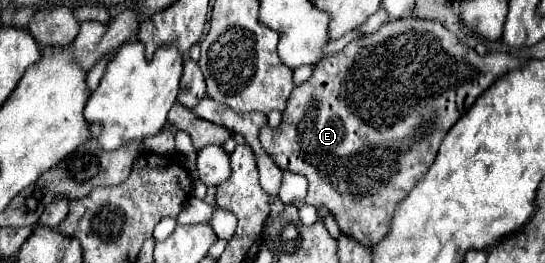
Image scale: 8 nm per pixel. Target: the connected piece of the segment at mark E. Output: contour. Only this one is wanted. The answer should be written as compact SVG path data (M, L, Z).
M395 19L395 21L389 21L389 23L381 25L381 29L377 33L359 37L359 39L351 41L341 53L337 53L333 57L327 57L321 63L317 63L313 67L313 75L303 85L299 85L299 87L295 87L291 91L291 97L289 97L287 109L283 113L281 125L277 129L269 129L269 127L261 129L261 145L281 169L289 169L293 173L299 173L299 175L307 177L307 181L309 181L307 203L309 205L327 207L331 211L331 215L335 217L341 233L345 233L347 237L355 239L357 243L361 243L365 247L373 247L389 231L389 221L391 221L391 215L393 215L397 203L407 197L407 193L417 185L417 181L425 175L429 165L435 161L437 149L439 149L441 139L445 137L445 133L473 107L473 103L481 97L481 93L487 91L497 79L501 79L503 75L507 75L513 69L525 67L527 63L529 63L529 59L515 57L515 55L501 53L501 51L489 51L487 55L481 57L473 49L469 49L463 43L459 43L459 39L451 31L447 31L439 21Z

